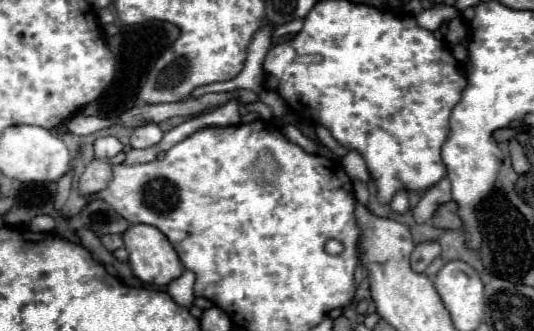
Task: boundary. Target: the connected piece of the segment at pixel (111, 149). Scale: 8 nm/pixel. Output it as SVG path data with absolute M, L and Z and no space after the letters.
M106 136L106 138L98 138L94 142L94 152L96 152L96 158L112 158L116 156L118 152L124 150L124 144L114 138L114 136Z

